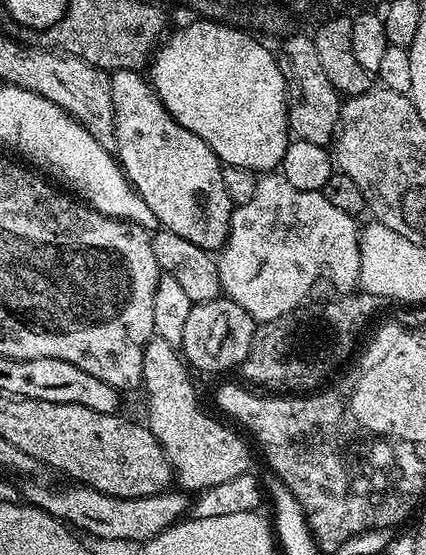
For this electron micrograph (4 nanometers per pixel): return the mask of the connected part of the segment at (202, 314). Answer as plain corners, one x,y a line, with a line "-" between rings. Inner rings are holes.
221,295
215,301
198,301
193,304
179,348
185,362
197,374
224,373
235,365
236,368
243,366
257,328
258,322
249,313
242,311
238,303

